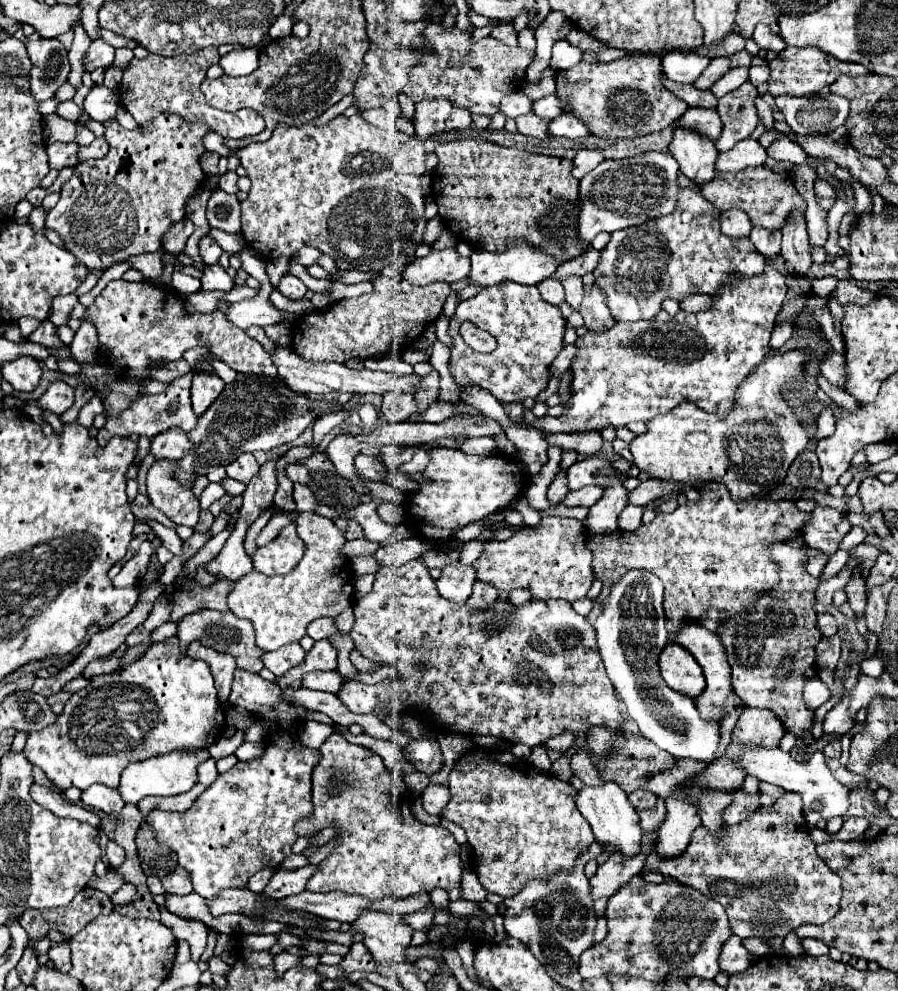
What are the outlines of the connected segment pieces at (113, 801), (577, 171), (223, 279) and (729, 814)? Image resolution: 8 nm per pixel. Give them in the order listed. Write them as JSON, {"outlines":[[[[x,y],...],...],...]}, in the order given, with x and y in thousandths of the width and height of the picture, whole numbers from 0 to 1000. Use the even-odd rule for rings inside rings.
{"outlines":[[[[104,791],[101,795],[92,797],[90,801],[90,809],[108,819],[117,819],[117,821],[133,821],[139,813],[133,797],[121,795],[117,791]]],[[[645,151],[643,153],[643,157],[638,159],[638,172],[636,172],[636,176],[643,180],[643,182],[647,182],[654,174],[658,174],[665,165],[669,165],[674,159],[667,155],[667,153],[663,153],[663,151]]],[[[244,266],[231,268],[226,272],[226,279],[224,279],[224,291],[226,293],[231,293],[231,295],[237,295],[237,293],[255,295],[255,293],[259,293],[259,289],[262,289],[262,285]]],[[[821,797],[818,807],[805,817],[805,827],[810,831],[823,831],[827,827],[832,827],[832,823],[836,823],[845,813],[845,801],[832,803],[825,797]]]]}

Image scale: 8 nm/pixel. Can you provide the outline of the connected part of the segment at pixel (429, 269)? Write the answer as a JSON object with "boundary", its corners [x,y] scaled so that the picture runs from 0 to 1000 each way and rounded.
{"boundary":[[[507,250],[482,252],[473,260],[462,260],[458,268],[453,268],[449,281],[462,289],[476,289],[487,283],[509,285],[520,281],[524,274],[524,262],[511,258]]]}

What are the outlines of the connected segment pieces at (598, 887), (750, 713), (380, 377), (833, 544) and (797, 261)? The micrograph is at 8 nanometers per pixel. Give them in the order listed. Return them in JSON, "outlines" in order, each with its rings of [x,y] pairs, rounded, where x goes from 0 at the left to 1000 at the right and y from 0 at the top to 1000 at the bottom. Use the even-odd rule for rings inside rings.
{"outlines":[[[[732,838],[718,840],[714,848],[714,858],[707,864],[696,864],[692,860],[683,860],[674,872],[667,874],[665,882],[658,886],[658,900],[663,906],[683,904],[694,892],[698,892],[707,882],[712,882],[718,874],[720,864],[729,854]]],[[[830,714],[816,737],[818,751],[850,751],[865,753],[874,743],[874,733],[856,714]]],[[[306,349],[304,353],[304,367],[311,373],[311,381],[322,387],[322,392],[329,392],[331,396],[344,396],[344,398],[371,398],[371,396],[389,396],[389,398],[429,398],[433,394],[449,394],[449,396],[462,396],[467,390],[467,381],[460,379],[442,379],[431,375],[413,375],[413,373],[391,373],[384,367],[378,365],[346,365],[322,353],[320,349]]],[[[908,511],[908,515],[903,517],[903,523],[892,531],[896,549],[910,555],[916,555],[921,559],[928,559],[934,555],[934,549],[945,535],[948,535],[948,529],[939,517],[928,513],[916,513],[916,511]]],[[[883,212],[870,232],[872,244],[870,244],[870,256],[876,262],[876,274],[885,274],[896,279],[903,262],[903,248],[901,248],[901,236],[899,236],[899,222],[896,212]]]]}

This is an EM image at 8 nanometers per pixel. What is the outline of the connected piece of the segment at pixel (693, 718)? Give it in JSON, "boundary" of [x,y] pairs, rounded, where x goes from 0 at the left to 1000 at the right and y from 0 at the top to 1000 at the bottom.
{"boundary":[[[700,575],[680,591],[676,603],[669,607],[669,620],[660,628],[665,654],[676,682],[689,704],[696,708],[700,725],[712,733],[712,739],[747,763],[792,771],[798,767],[796,761],[803,747],[803,733],[794,727],[783,727],[774,706],[747,696],[734,682],[732,664],[745,648],[741,630],[736,585],[720,575]]]}

